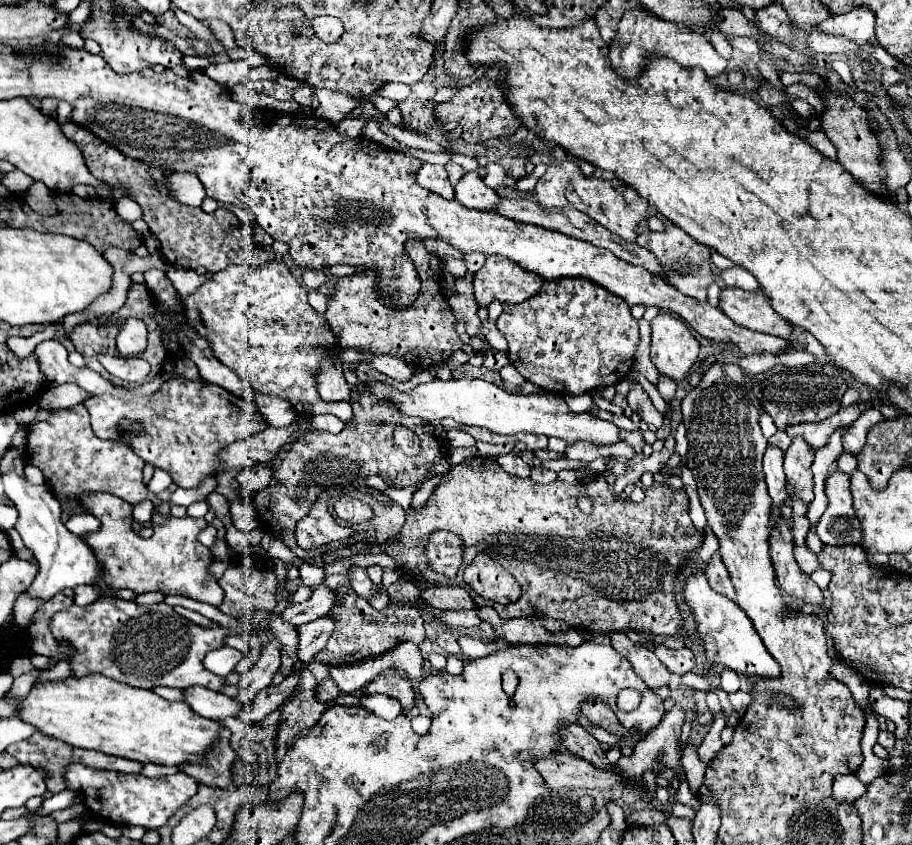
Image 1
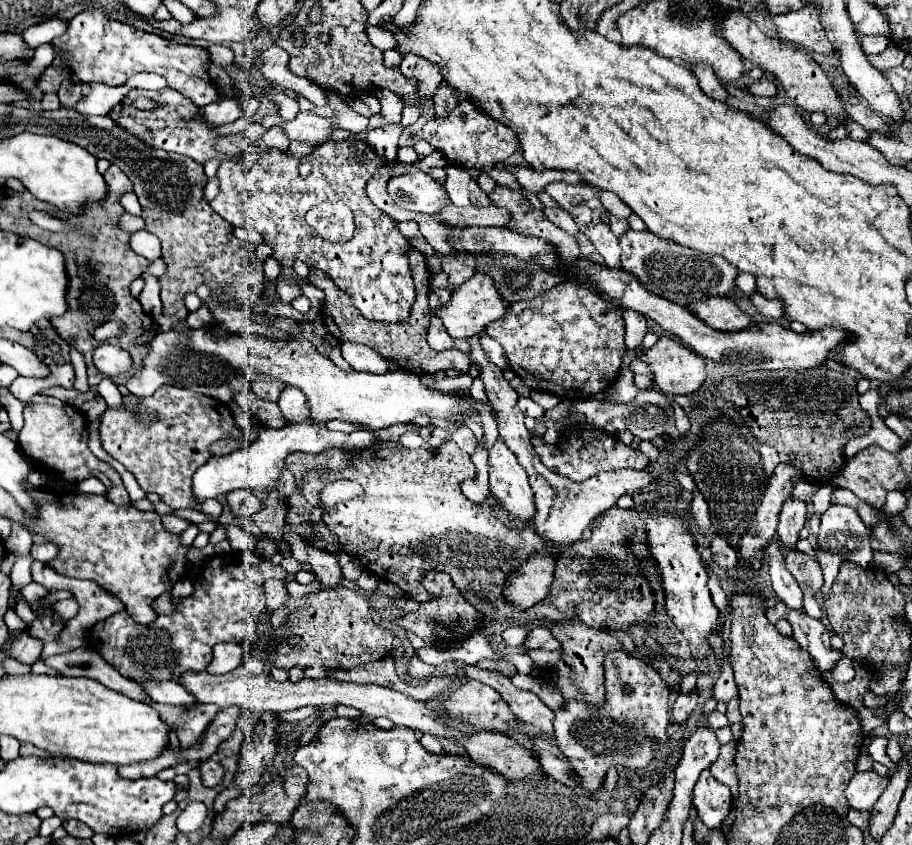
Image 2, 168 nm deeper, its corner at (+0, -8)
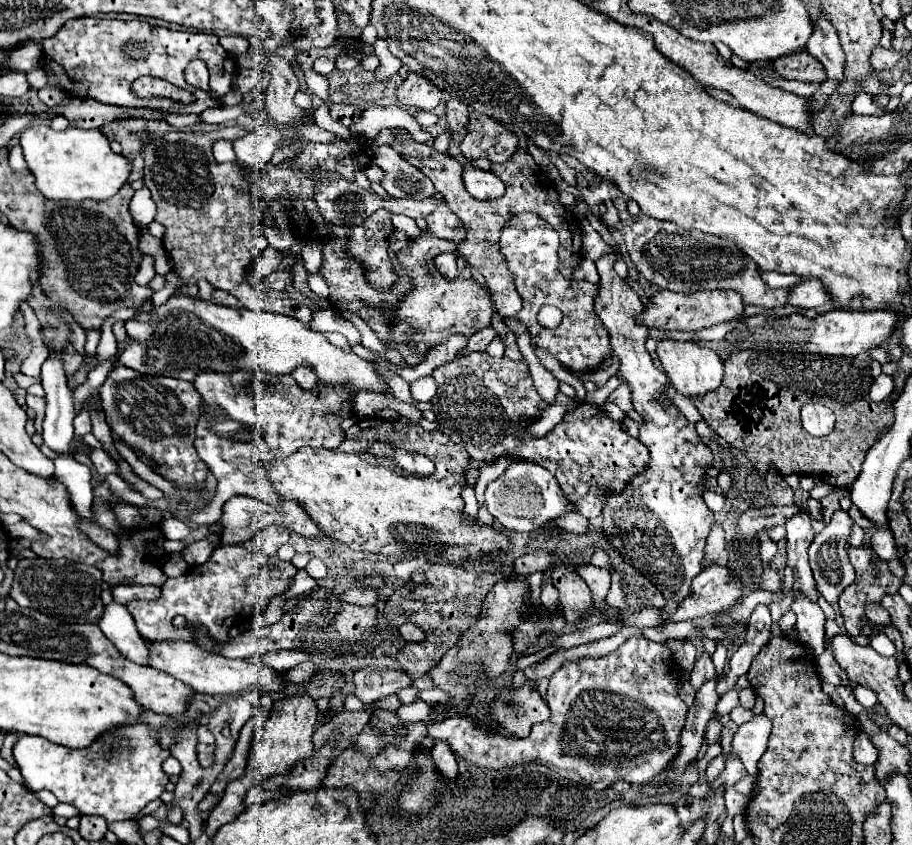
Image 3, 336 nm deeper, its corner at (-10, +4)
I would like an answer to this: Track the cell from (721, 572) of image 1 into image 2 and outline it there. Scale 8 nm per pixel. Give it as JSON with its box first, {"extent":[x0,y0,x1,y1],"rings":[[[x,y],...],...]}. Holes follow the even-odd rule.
{"extent":[711,535,737,571],"rings":[[[721,535],[713,537],[711,539],[711,551],[715,555],[715,561],[717,565],[727,571],[729,567],[733,567],[735,563],[735,557],[737,557],[737,551],[735,551],[735,545],[729,541],[729,539],[723,539]]]}

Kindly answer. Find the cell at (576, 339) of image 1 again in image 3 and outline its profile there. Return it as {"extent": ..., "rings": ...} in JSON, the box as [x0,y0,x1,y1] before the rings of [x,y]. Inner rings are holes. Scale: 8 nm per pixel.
{"extent":[501,213,611,373],"rings":[[[519,213],[503,227],[501,233],[501,255],[507,261],[515,289],[523,299],[523,309],[513,317],[527,327],[531,343],[549,351],[565,369],[573,373],[595,371],[611,351],[611,337],[605,331],[601,319],[595,315],[595,297],[599,293],[595,283],[565,279],[559,273],[559,235],[535,213]],[[543,305],[555,305],[563,311],[563,321],[557,329],[545,329],[537,321],[537,313]]]}

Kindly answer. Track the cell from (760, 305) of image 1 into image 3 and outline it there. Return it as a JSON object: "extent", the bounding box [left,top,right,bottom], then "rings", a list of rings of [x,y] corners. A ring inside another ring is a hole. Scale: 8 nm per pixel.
{"extent":[637,291,743,331],"rings":[[[659,291],[649,299],[647,309],[637,319],[649,329],[663,331],[699,331],[703,327],[735,321],[743,315],[743,299],[737,291],[693,291],[693,293],[675,293],[675,291]]]}

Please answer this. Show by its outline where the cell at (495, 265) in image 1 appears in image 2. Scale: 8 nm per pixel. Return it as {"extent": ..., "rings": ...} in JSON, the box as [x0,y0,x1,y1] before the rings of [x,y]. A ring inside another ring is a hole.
{"extent":[429,273,507,339],"rings":[[[475,273],[467,283],[457,287],[457,291],[453,293],[453,299],[449,299],[447,305],[443,305],[435,311],[429,311],[429,317],[439,317],[453,339],[467,339],[467,337],[479,335],[487,323],[503,317],[505,309],[507,307],[501,301],[497,289],[493,287],[491,277],[487,277],[483,273]]]}

